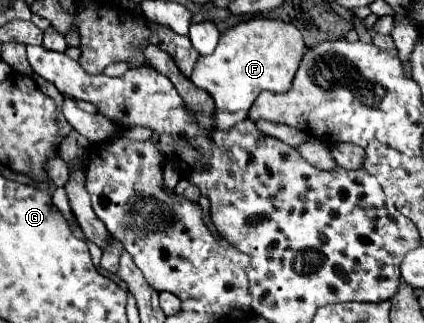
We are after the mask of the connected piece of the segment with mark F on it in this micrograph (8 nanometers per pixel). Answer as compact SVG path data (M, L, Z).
M257 17L223 33L217 49L207 57L199 57L191 81L215 99L217 111L249 111L261 91L285 93L291 89L305 51L303 35L295 25Z

